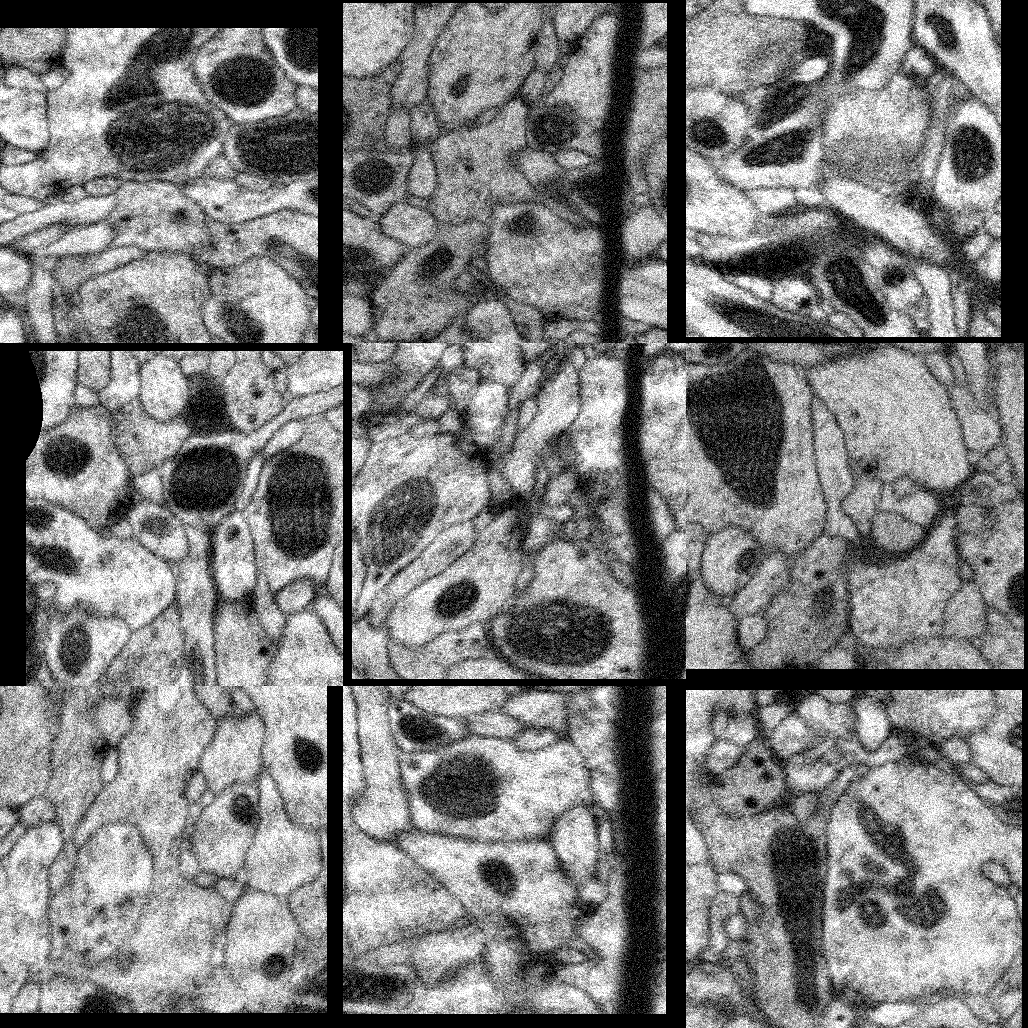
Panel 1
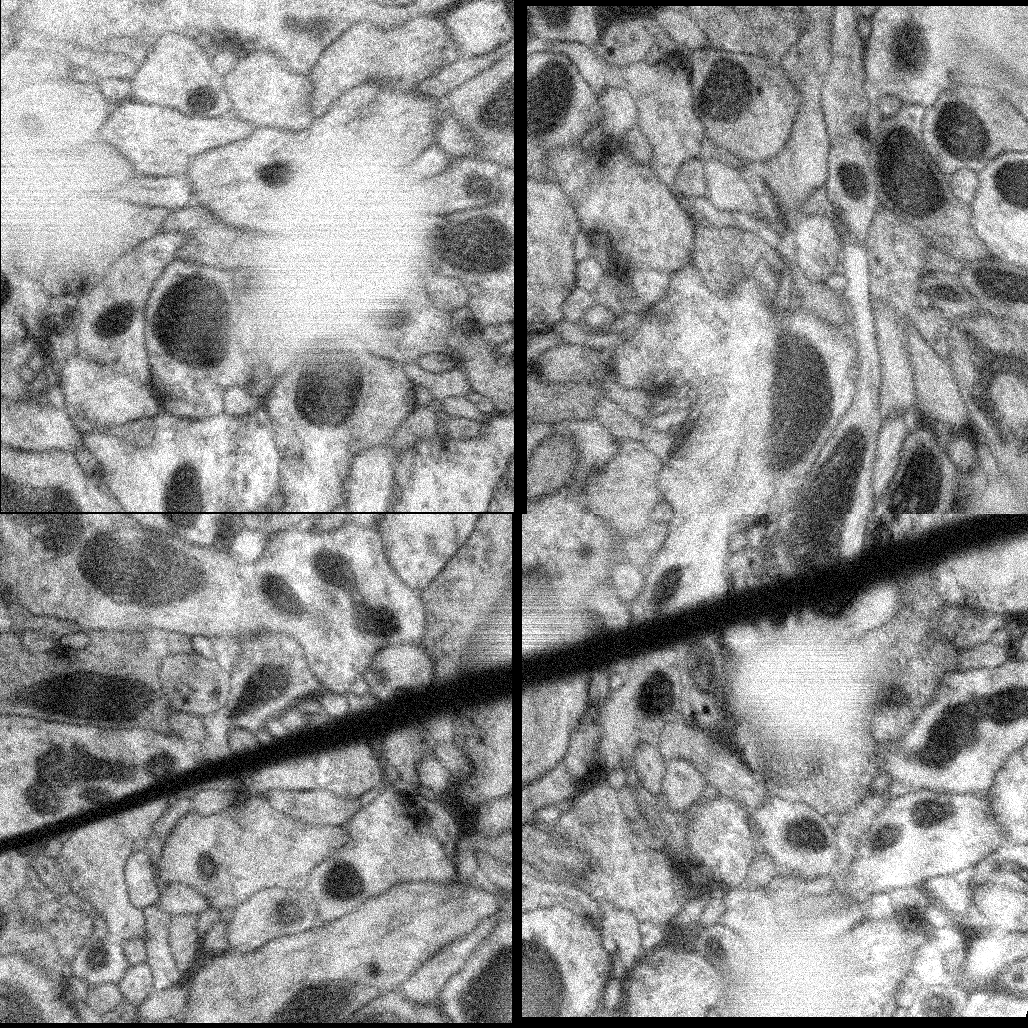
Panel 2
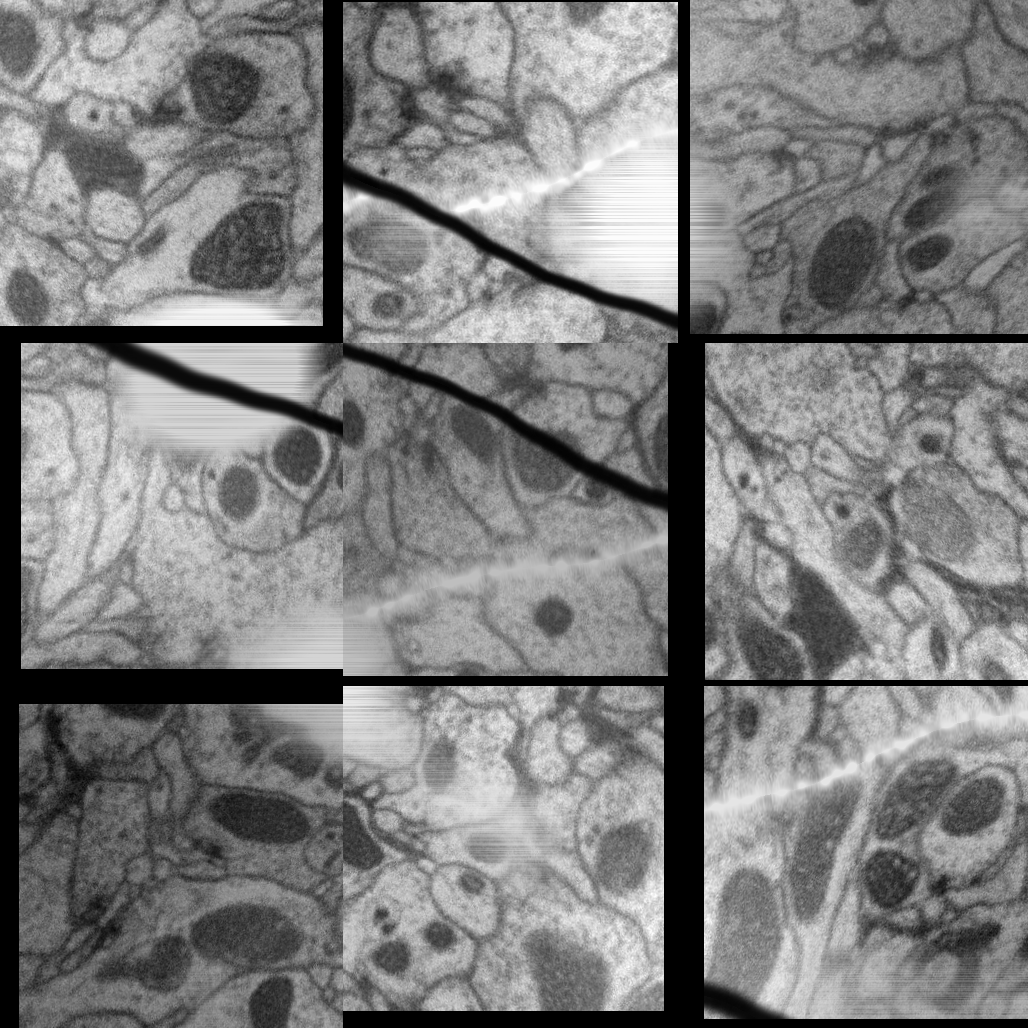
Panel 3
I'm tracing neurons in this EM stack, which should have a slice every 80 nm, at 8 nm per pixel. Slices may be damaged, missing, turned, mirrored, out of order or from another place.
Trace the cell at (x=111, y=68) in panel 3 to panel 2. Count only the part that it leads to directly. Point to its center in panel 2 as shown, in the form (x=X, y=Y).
(x=664, y=98)

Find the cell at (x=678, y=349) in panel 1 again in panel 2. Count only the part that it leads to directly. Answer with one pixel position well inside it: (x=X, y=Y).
(x=627, y=580)

